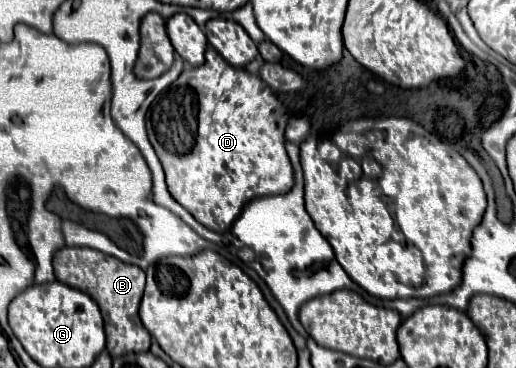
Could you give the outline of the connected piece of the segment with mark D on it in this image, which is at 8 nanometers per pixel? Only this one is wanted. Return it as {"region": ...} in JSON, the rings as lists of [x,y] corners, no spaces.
{"region":[[[211,45],[205,51],[205,63],[183,71],[159,97],[147,113],[149,141],[165,169],[171,195],[207,229],[225,233],[231,229],[245,203],[265,195],[287,193],[293,187],[293,167],[285,151],[285,125],[291,113],[277,99],[259,75],[229,65]]]}

